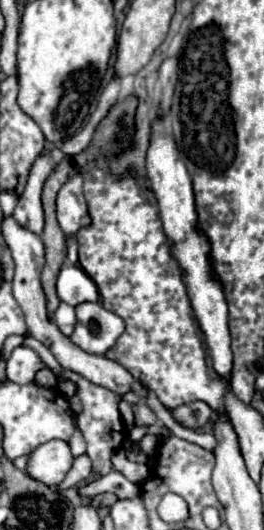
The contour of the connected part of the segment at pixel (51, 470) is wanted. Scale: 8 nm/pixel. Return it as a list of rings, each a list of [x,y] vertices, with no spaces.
[[[57,439],[43,443],[35,451],[31,451],[27,473],[45,485],[59,485],[69,473],[73,461],[75,457],[71,455],[69,443]]]

